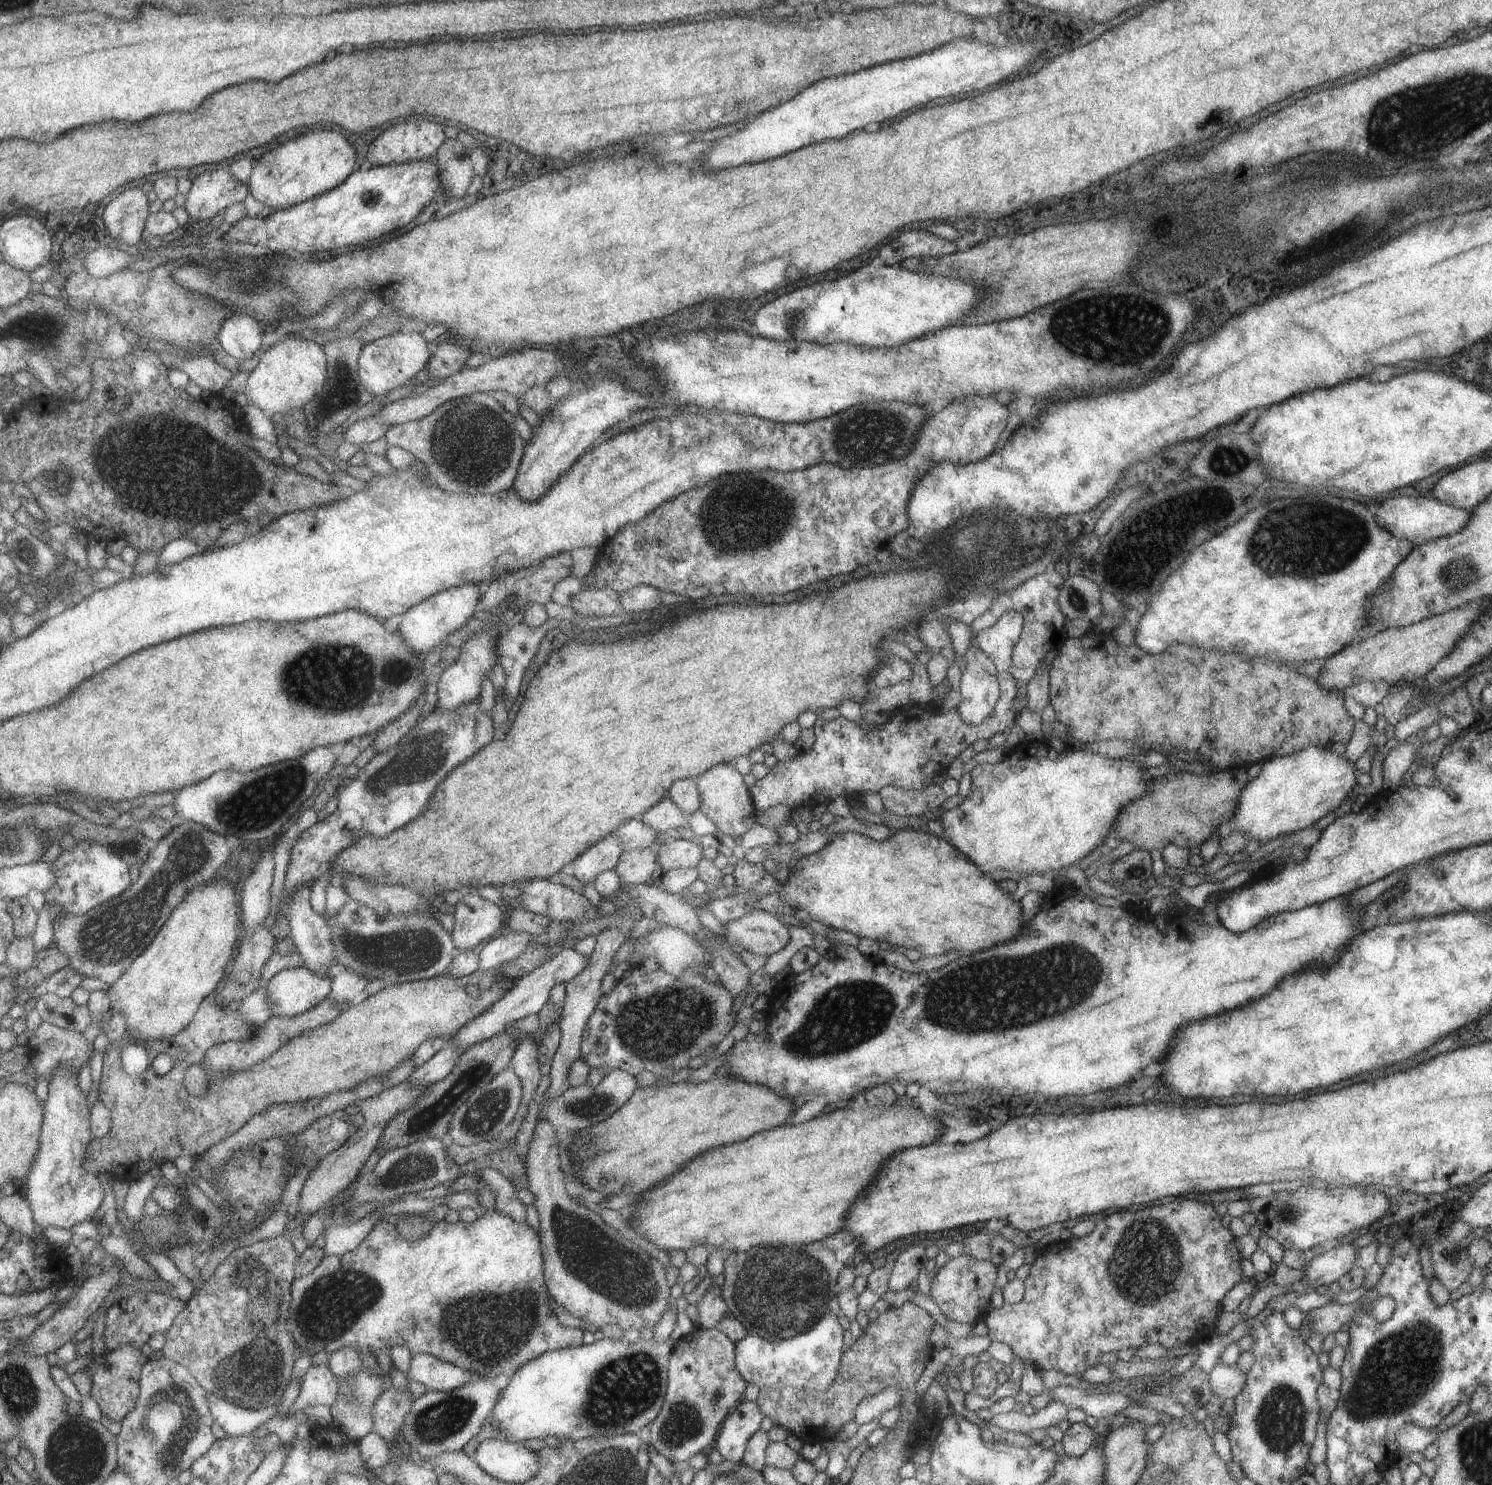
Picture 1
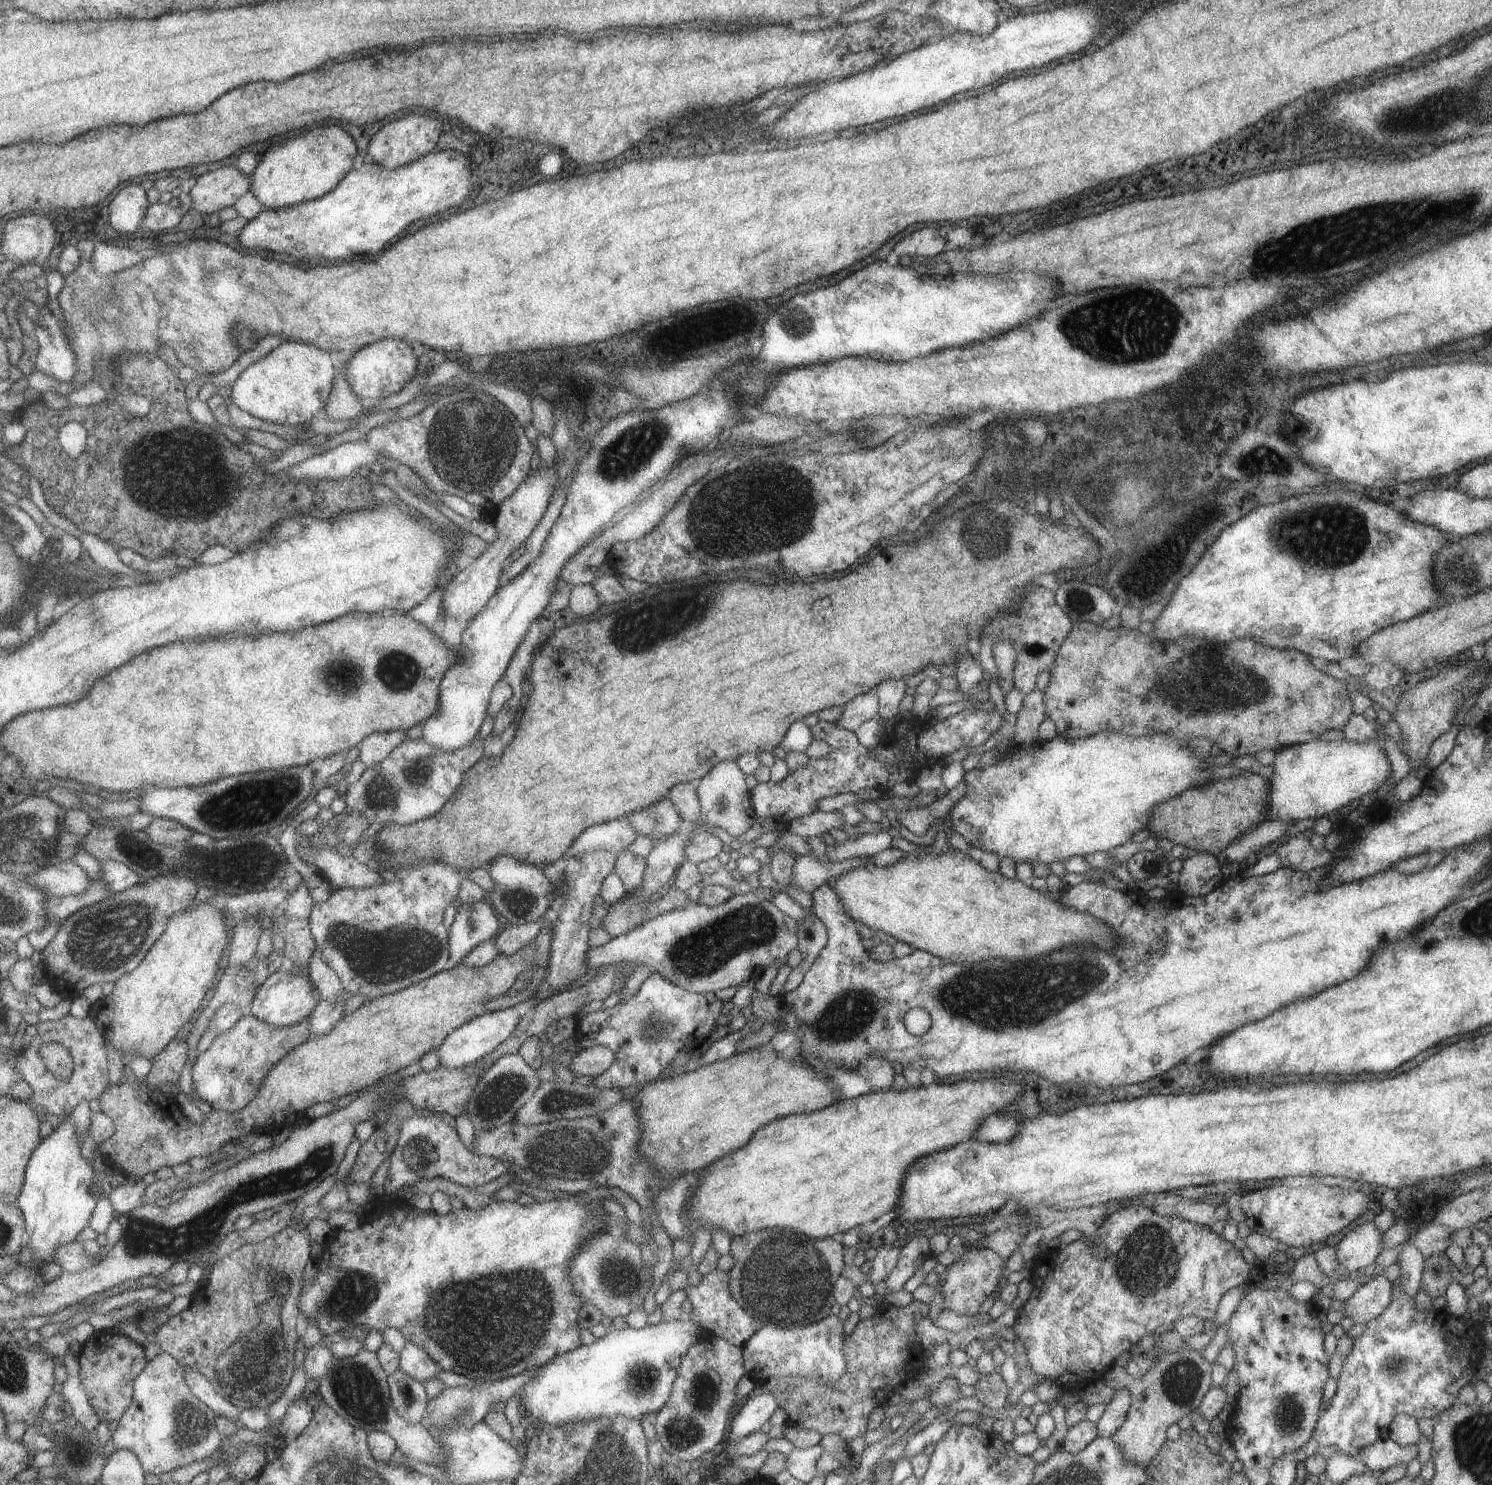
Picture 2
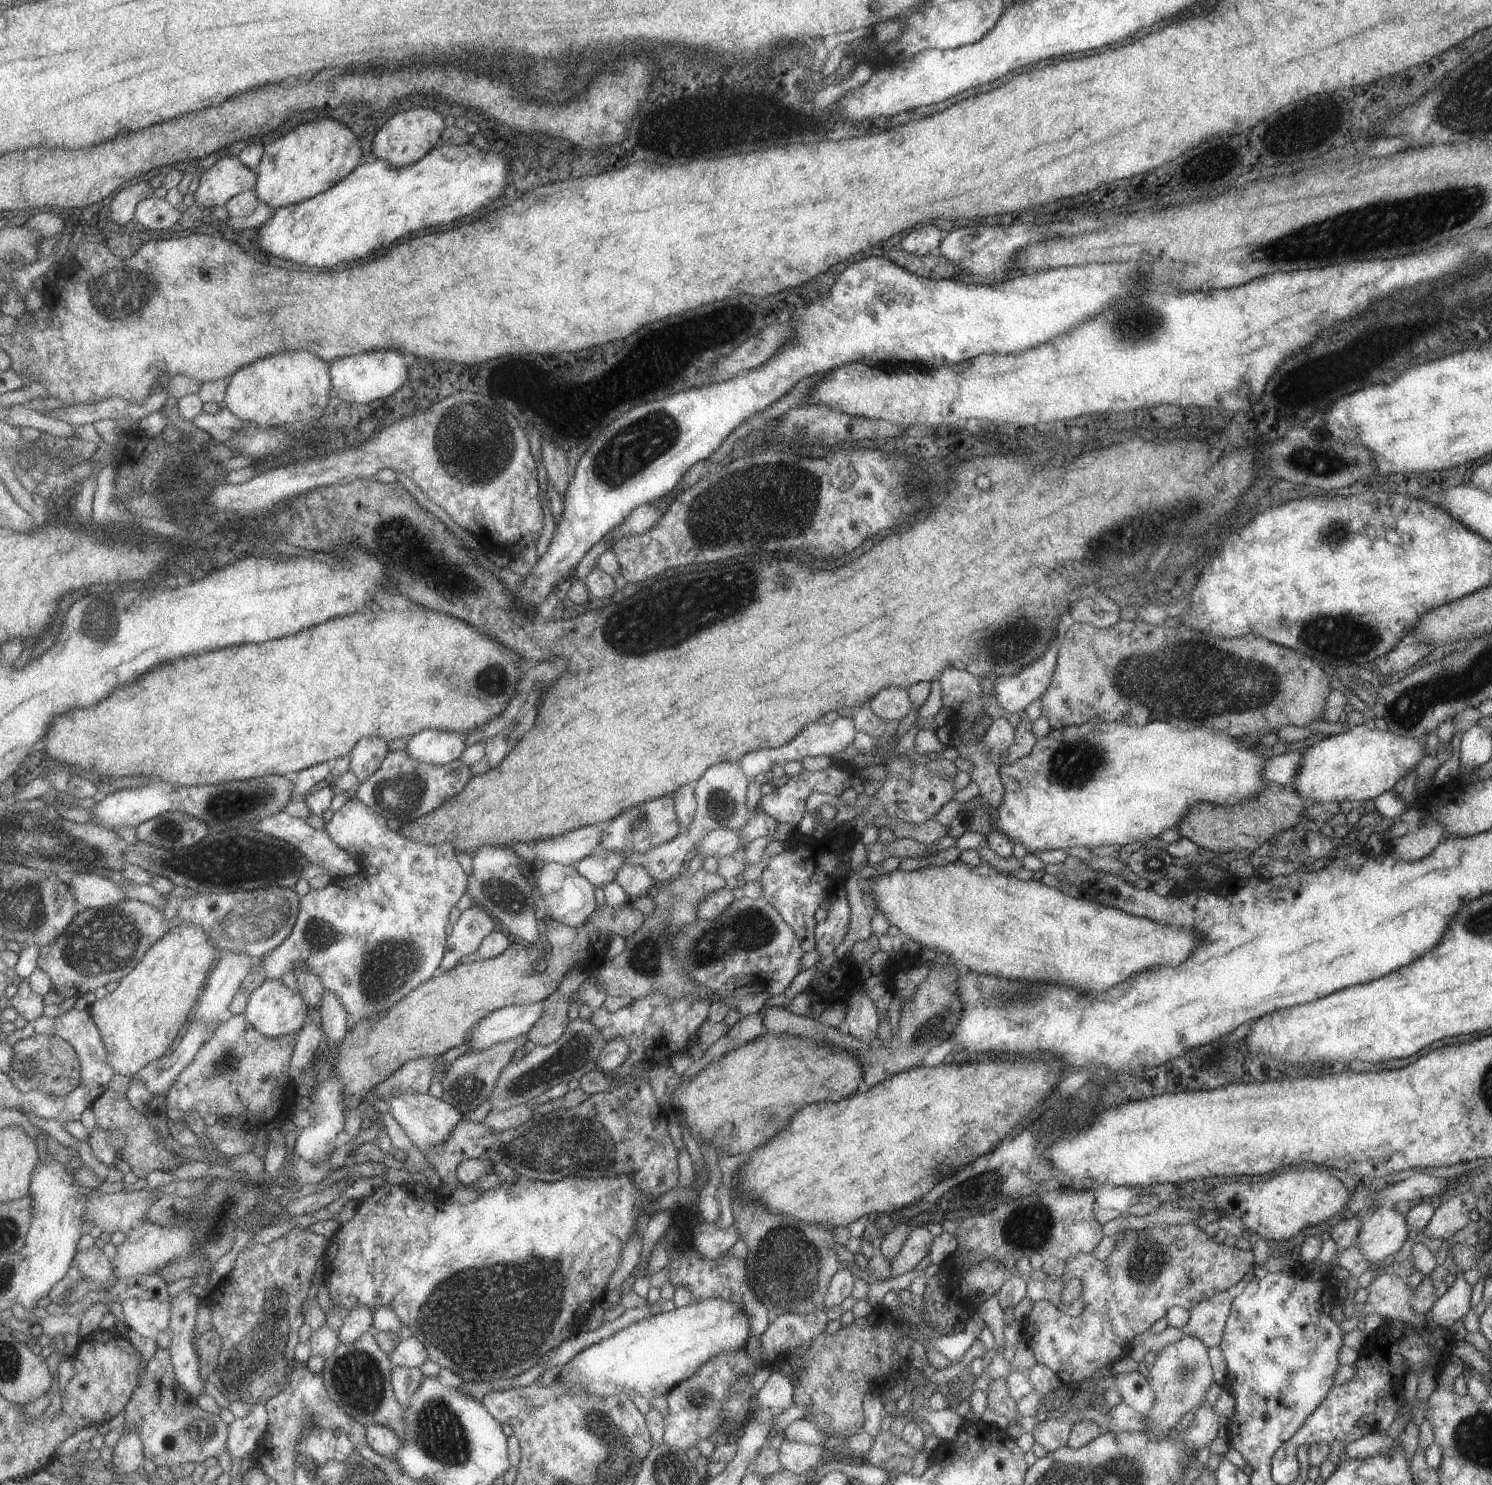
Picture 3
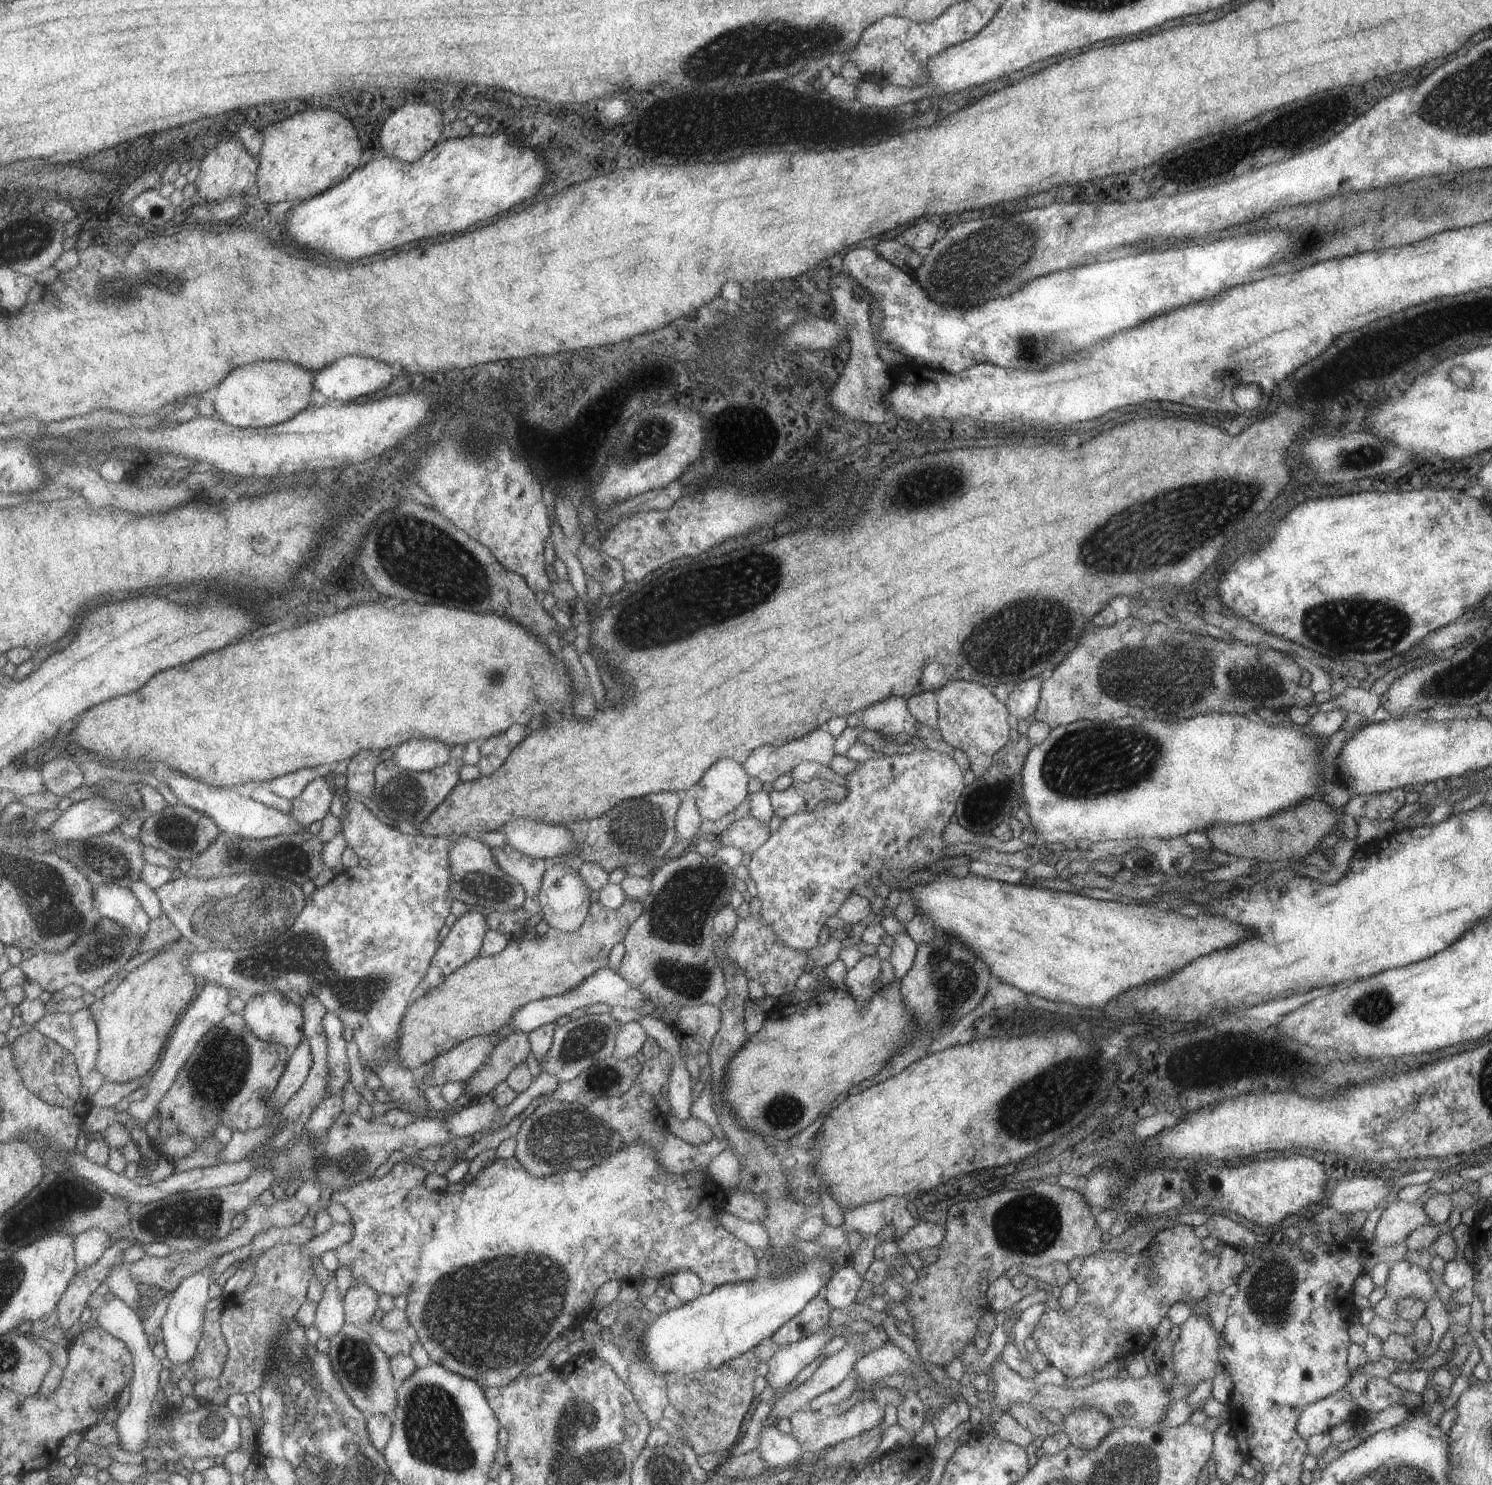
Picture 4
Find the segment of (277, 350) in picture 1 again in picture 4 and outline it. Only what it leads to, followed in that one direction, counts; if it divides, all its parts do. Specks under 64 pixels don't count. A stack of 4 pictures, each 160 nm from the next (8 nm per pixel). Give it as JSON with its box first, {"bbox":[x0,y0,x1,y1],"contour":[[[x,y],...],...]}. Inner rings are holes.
{"bbox":[214,362,314,429],"contour":[[[255,362],[255,364],[247,364],[247,366],[237,368],[235,372],[231,371],[223,379],[214,396],[214,416],[223,419],[225,424],[239,428],[256,429],[282,423],[312,405],[309,396],[314,390],[313,383],[313,372],[307,372],[305,368],[299,368],[291,362]]]}

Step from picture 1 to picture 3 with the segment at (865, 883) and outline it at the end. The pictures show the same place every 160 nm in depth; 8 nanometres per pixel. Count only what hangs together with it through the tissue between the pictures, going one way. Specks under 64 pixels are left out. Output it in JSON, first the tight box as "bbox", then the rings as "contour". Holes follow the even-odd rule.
{"bbox":[870,860,1202,992],"contour":[[[956,860],[942,866],[927,865],[912,871],[897,868],[889,873],[873,876],[870,887],[870,895],[874,900],[874,910],[877,909],[877,912],[881,912],[883,918],[890,925],[898,928],[899,934],[911,938],[922,948],[933,950],[936,955],[945,955],[948,959],[960,964],[962,968],[971,969],[981,974],[995,974],[995,976],[1003,976],[1003,978],[1017,978],[1017,980],[1025,978],[1025,980],[1037,980],[1037,982],[1039,980],[1055,980],[1055,982],[1063,982],[1063,984],[1071,984],[1071,986],[1081,986],[1083,990],[1101,992],[1101,990],[1107,990],[1113,984],[1121,982],[1129,974],[1139,972],[1143,968],[1161,966],[1161,964],[1177,966],[1181,962],[1181,956],[1191,954],[1191,950],[1197,946],[1197,942],[1202,940],[1194,930],[1188,931],[1186,928],[1163,925],[1161,922],[1156,923],[1145,917],[1131,916],[1119,909],[1106,907],[1083,898],[1074,899],[1055,887],[1043,885],[1039,880],[1022,881],[1009,874],[997,872],[994,867],[982,862],[977,866],[971,866],[963,861]]]}

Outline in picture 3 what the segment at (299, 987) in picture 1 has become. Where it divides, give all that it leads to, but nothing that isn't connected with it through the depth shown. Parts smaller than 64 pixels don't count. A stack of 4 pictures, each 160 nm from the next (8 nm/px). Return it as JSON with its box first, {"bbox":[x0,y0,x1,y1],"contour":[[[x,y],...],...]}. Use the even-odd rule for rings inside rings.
{"bbox":[244,979,307,1037],"contour":[[[263,979],[262,983],[249,994],[244,1010],[246,1019],[266,1037],[280,1037],[289,1033],[296,1034],[305,1024],[307,1006],[298,992],[293,992],[279,979]]]}

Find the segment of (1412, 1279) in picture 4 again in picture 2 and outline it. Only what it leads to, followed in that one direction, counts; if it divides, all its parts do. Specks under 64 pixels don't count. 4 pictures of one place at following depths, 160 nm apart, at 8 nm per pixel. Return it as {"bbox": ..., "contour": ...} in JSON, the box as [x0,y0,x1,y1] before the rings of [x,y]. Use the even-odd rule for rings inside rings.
{"bbox":[1331,1274,1391,1325],"contour":[[[1373,1274],[1370,1278],[1363,1279],[1349,1298],[1331,1302],[1331,1311],[1341,1310],[1343,1317],[1349,1317],[1353,1323],[1363,1325],[1387,1308],[1391,1302],[1391,1287],[1391,1282],[1383,1275]]]}

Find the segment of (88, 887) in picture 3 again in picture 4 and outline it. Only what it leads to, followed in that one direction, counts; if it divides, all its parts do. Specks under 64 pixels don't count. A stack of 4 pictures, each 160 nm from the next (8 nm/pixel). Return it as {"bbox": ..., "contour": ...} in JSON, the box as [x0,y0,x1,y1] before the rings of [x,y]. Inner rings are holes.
{"bbox":[94,882,151,936],"contour":[[[119,882],[99,885],[95,887],[94,897],[103,917],[126,926],[135,936],[147,936],[151,918],[129,887]]]}

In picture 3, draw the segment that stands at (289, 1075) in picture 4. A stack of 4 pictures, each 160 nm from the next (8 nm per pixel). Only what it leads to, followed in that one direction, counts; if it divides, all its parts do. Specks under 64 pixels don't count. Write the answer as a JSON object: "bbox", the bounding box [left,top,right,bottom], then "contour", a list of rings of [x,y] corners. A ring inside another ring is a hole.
{"bbox":[289,1022,326,1075],"contour":[[[312,1022],[304,1024],[298,1030],[295,1034],[294,1049],[289,1059],[289,1066],[293,1075],[309,1065],[309,1062],[314,1057],[317,1044],[321,1042],[323,1036],[326,1036],[326,1034],[322,1027],[315,1026]]]}

